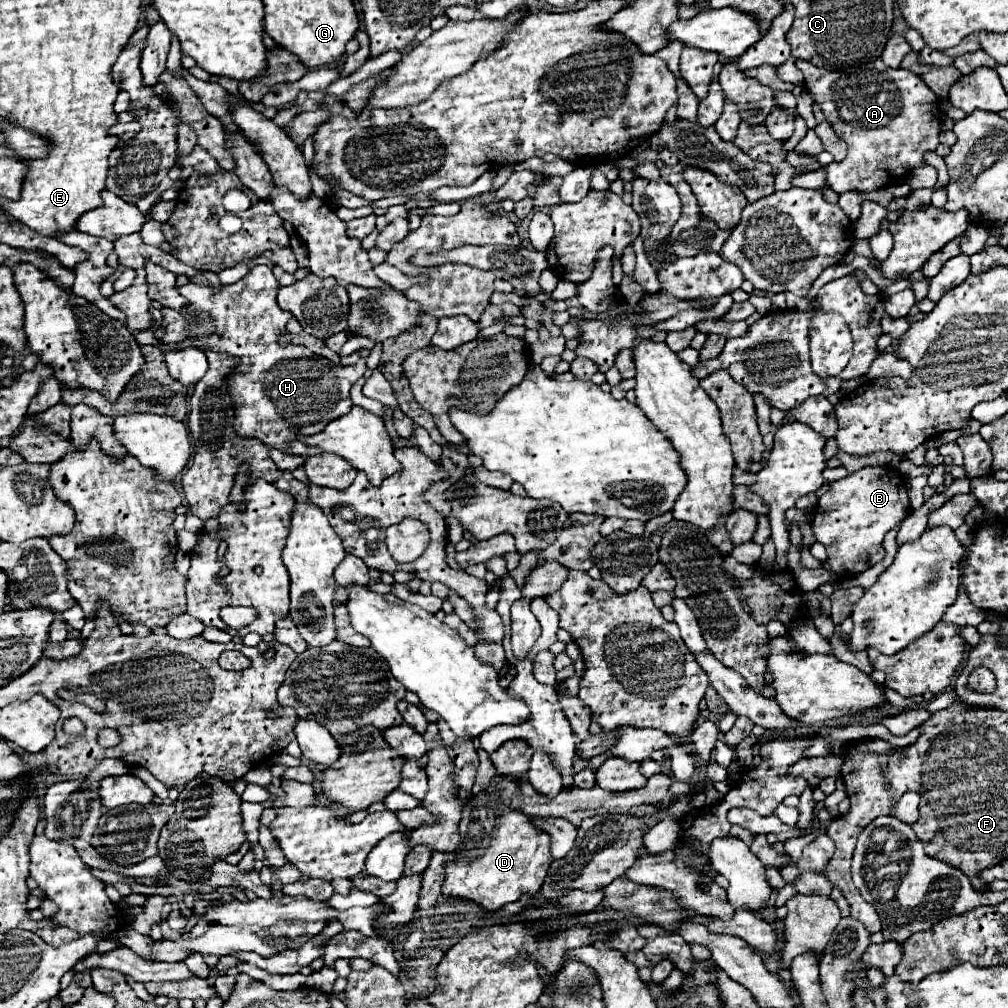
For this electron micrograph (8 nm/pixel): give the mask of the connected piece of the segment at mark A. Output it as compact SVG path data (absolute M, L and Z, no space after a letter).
M875 60L861 72L829 72L823 68L817 72L813 68L807 70L807 78L815 78L807 80L811 86L807 90L837 136L849 146L843 162L827 165L827 182L837 194L849 190L873 192L903 174L907 178L911 170L925 166L925 154L937 148L941 134L939 98L917 74L903 68L893 70Z

